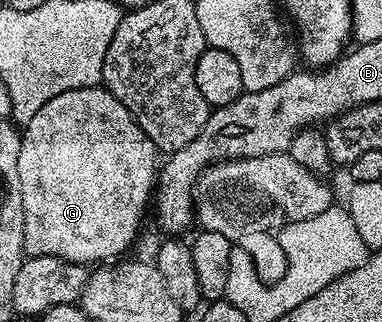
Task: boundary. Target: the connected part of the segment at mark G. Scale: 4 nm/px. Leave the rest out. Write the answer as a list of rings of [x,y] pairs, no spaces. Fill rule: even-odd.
[[[105,87],[77,88],[68,90],[64,94],[56,94],[21,129],[22,141],[20,142],[20,194],[24,202],[24,252],[27,257],[33,256],[57,256],[64,261],[70,261],[85,266],[94,266],[99,262],[110,262],[115,259],[117,252],[122,252],[134,240],[138,232],[138,226],[142,222],[142,214],[151,201],[152,193],[156,188],[156,164],[154,168],[154,156],[156,149],[154,143],[140,130],[140,126],[132,118],[132,114],[118,101]]]

